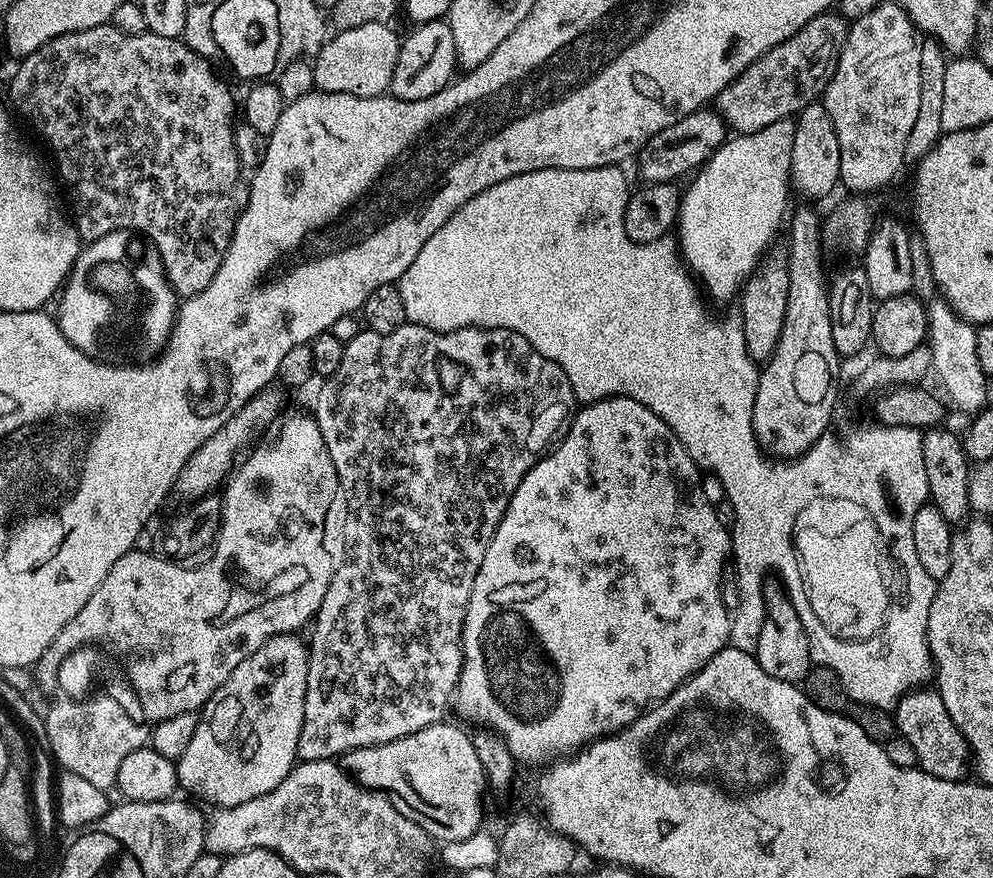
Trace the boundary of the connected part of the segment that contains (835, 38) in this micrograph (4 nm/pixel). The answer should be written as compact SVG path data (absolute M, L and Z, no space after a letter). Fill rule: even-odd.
M829 10L820 16L816 16L798 34L786 38L786 42L778 42L762 58L758 58L730 86L726 86L716 96L714 101L715 111L724 118L725 124L733 133L743 134L746 132L757 132L766 126L774 126L774 122L795 117L808 104L815 104L823 97L828 84L832 81L832 75L836 69L836 63L840 57L840 51L844 49L844 43L848 40L849 21L840 15L839 11Z

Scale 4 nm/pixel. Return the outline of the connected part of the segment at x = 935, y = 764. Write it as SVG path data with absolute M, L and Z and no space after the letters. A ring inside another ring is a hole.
M932 686L913 688L900 697L894 709L894 719L898 735L906 738L914 746L917 765L934 778L963 780L970 772L970 749L962 730L950 718L946 702L942 702L939 692Z

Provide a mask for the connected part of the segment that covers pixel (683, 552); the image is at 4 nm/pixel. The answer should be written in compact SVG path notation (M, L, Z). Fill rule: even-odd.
M608 396L605 400L596 400L592 404L583 405L571 417L563 436L551 451L537 460L536 465L524 475L522 482L518 482L518 490L514 490L514 494L510 498L502 522L486 550L486 558L482 558L482 566L474 578L474 590L470 590L470 602L464 619L464 661L462 662L460 681L456 687L454 697L454 712L461 716L459 719L461 721L469 720L472 726L479 726L481 729L492 729L498 735L503 736L506 746L509 747L510 754L521 765L523 763L541 763L540 765L543 765L545 762L567 757L569 754L579 752L581 748L591 744L592 741L599 740L601 736L611 736L613 732L620 732L626 726L630 726L643 712L648 711L653 704L664 700L678 685L685 684L699 668L706 666L706 662L710 662L710 658L714 658L714 654L718 654L722 649L729 647L729 636L731 634L732 618L730 608L724 605L724 596L720 593L720 579L724 576L724 563L727 560L729 563L730 560L730 528L725 521L724 524L720 521L720 516L716 513L719 512L717 505L712 504L706 498L701 469L696 467L695 462L690 458L690 454L682 446L680 439L674 434L674 430L670 430L670 426L666 426L662 422L662 418L658 414L654 414L654 410L642 406L642 402L634 402L634 398L629 396Z

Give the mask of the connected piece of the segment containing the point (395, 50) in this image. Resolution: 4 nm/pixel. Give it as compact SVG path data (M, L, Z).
M370 23L351 30L336 32L329 37L312 62L313 87L328 93L354 94L355 97L383 95L390 87L400 57L401 41L391 25Z

